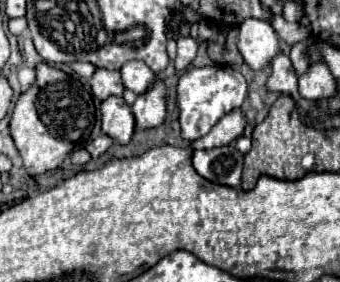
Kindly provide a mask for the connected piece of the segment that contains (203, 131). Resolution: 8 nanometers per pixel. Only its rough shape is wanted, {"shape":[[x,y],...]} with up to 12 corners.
{"shape":[[229,65],[187,69],[177,83],[183,139],[205,137],[247,97]]}

